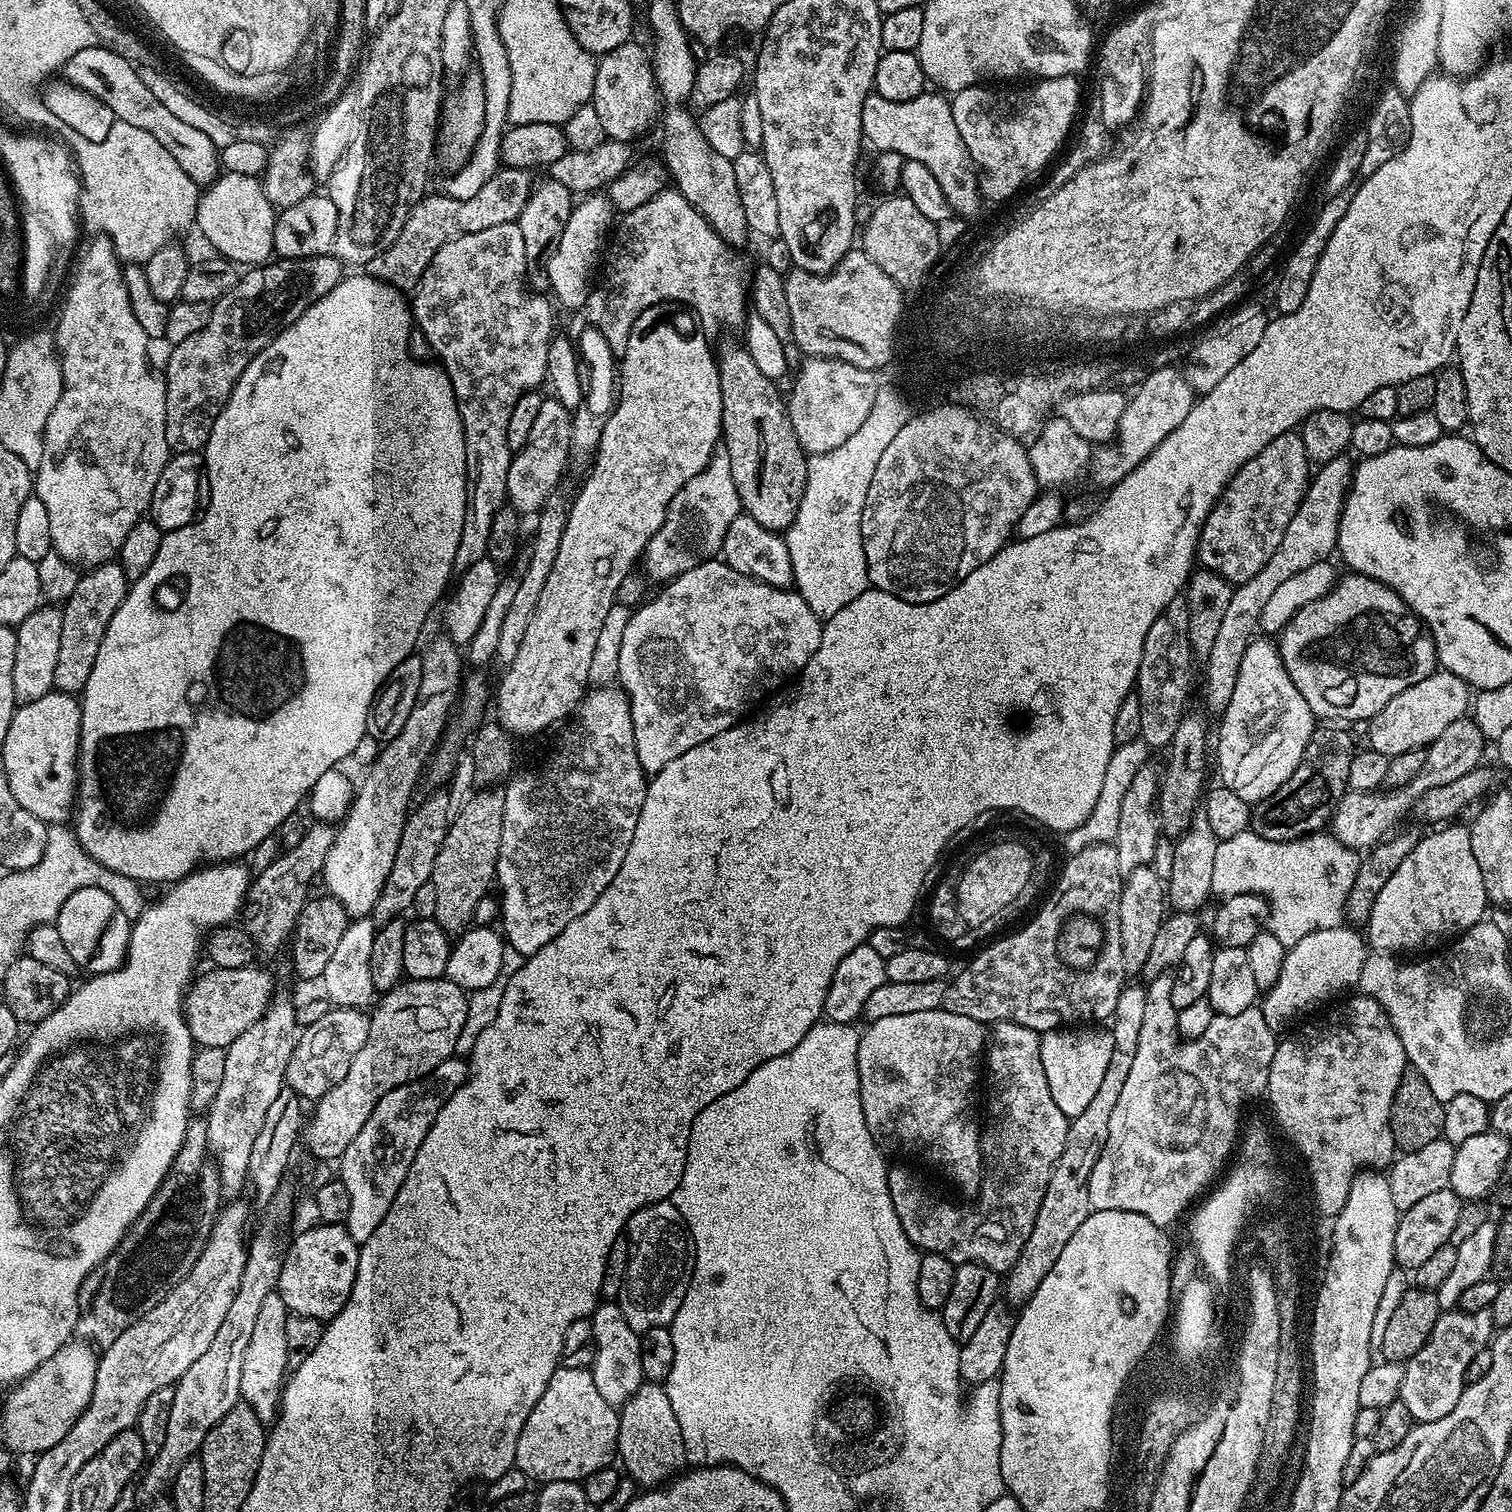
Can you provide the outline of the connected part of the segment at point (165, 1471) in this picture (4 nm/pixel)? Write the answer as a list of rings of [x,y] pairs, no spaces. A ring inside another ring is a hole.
[[[268,1220],[260,1228],[260,1234],[251,1239],[246,1258],[246,1270],[242,1270],[242,1282],[234,1302],[230,1302],[230,1311],[222,1321],[222,1327],[210,1342],[210,1350],[202,1353],[202,1358],[182,1374],[174,1387],[174,1406],[170,1406],[170,1423],[166,1426],[166,1442],[162,1450],[151,1457],[150,1463],[143,1469],[144,1492],[148,1498],[156,1498],[160,1492],[169,1487],[178,1470],[187,1460],[199,1453],[202,1442],[230,1410],[241,1403],[240,1387],[242,1386],[242,1361],[246,1359],[246,1350],[250,1346],[250,1337],[258,1319],[263,1300],[277,1291],[280,1283],[280,1265],[282,1244],[276,1241],[276,1224]]]

